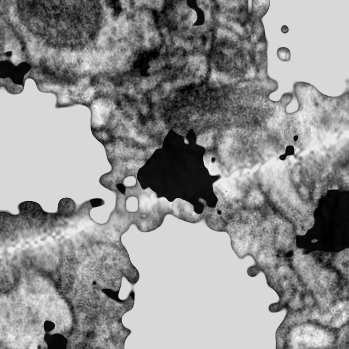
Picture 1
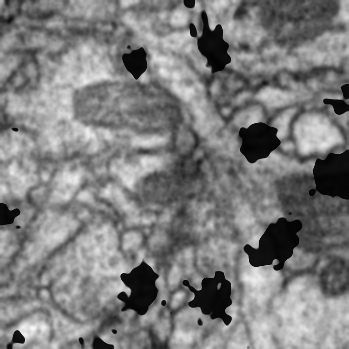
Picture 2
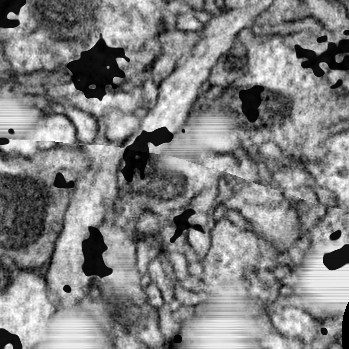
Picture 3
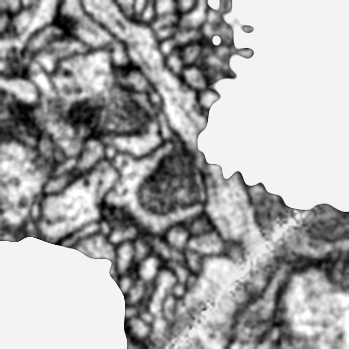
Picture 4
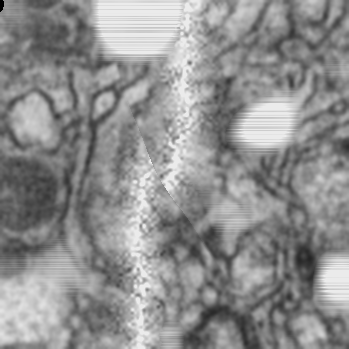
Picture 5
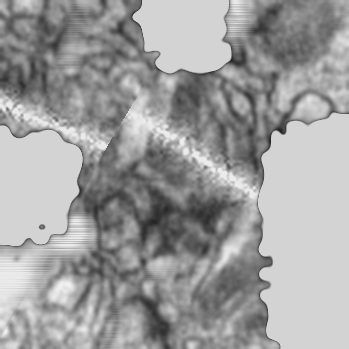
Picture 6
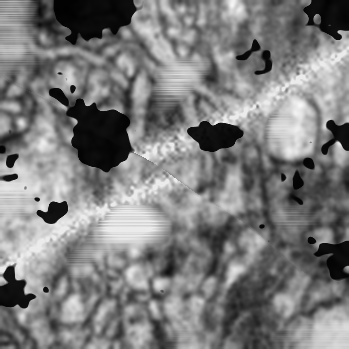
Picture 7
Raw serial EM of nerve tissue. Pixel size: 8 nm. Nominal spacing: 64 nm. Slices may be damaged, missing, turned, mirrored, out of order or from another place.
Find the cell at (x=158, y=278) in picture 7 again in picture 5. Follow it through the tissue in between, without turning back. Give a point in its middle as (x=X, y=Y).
(x=192, y=274)

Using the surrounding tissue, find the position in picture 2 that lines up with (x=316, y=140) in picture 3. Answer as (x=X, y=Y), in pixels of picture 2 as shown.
(x=50, y=137)

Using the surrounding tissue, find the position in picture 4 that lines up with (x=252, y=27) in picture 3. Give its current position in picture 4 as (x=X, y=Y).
(x=105, y=35)

